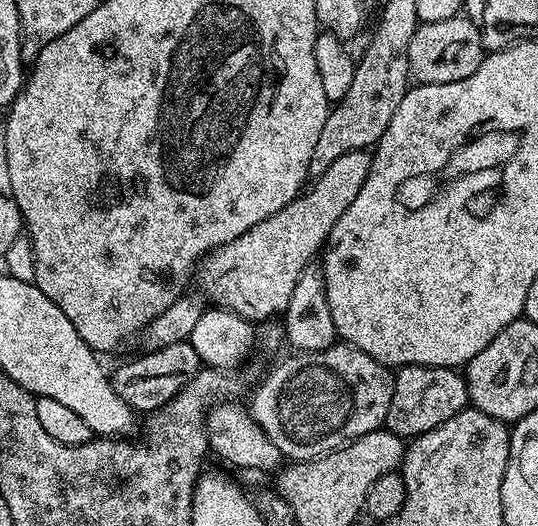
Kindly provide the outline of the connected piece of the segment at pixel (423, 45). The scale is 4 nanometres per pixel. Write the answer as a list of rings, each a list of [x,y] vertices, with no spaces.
[[[466,16],[417,25],[408,49],[408,72],[420,84],[450,84],[470,76],[485,56],[482,36]]]

